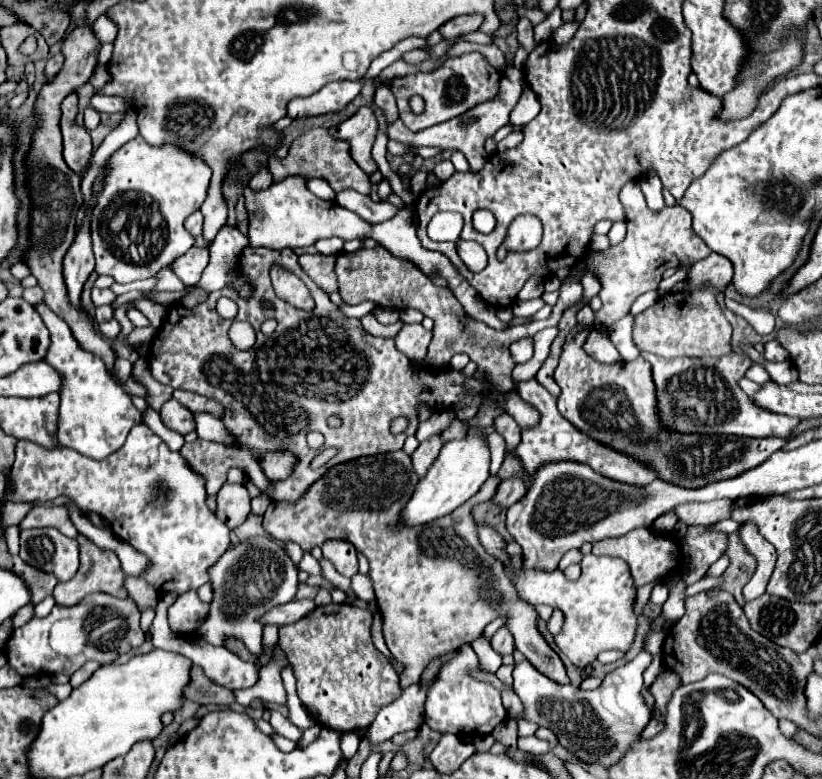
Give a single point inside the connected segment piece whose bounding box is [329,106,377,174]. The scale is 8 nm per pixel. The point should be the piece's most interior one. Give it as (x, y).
(360, 129)

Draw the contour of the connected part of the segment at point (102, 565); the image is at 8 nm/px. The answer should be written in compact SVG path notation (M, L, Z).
M77 534L77 544L79 544L79 556L81 556L81 566L79 566L79 572L67 580L67 582L61 582L57 584L53 596L55 596L55 602L61 604L61 606L73 606L77 604L81 598L85 598L87 594L93 594L93 592L105 592L105 594L111 594L111 596L117 596L117 598L125 598L129 596L125 592L125 586L123 586L123 580L125 580L125 572L121 568L121 562L117 558L115 552L109 552L109 550L103 550L103 548L97 548L87 536L83 534Z

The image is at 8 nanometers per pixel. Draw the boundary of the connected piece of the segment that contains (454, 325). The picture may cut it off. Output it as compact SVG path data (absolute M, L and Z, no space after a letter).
M383 246L361 248L357 252L339 252L337 260L335 260L335 272L337 272L339 294L341 294L343 302L347 302L347 304L361 304L361 302L371 300L377 304L377 308L389 308L389 310L415 308L415 310L423 312L425 316L431 316L435 320L435 328L433 328L433 344L427 350L425 364L431 368L447 366L453 354L465 352L477 364L479 372L485 372L487 382L493 384L501 394L511 390L511 370L515 364L511 360L509 346L515 340L535 336L543 328L557 326L563 310L583 298L581 282L577 282L577 280L567 282L559 288L561 296L559 296L557 304L553 306L553 314L547 320L527 320L523 324L517 324L517 326L511 326L511 328L499 332L499 330L489 328L487 324L481 324L481 322L465 316L465 310L461 308L461 304L455 300L455 296L449 290L433 286L433 282L413 262L393 256Z

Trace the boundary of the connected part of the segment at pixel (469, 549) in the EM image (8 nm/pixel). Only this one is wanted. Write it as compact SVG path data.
M403 450L397 452L385 452L377 456L365 456L355 458L343 464L337 464L335 468L329 468L321 480L317 480L309 492L299 502L271 502L263 516L263 528L277 540L293 540L303 550L311 550L313 546L321 546L325 540L349 540L359 552L363 552L369 560L369 578L373 580L373 590L377 598L377 606L383 616L383 634L389 650L397 660L405 664L405 672L401 676L401 686L407 688L415 682L419 682L421 672L425 670L425 664L431 662L437 656L445 656L449 652L457 652L461 644L471 644L477 640L483 632L483 628L493 622L499 616L505 616L505 628L509 628L511 636L515 638L517 650L545 676L559 684L569 684L569 676L565 672L565 666L561 658L553 652L553 648L547 644L543 634L539 632L539 614L535 606L525 604L517 596L517 588L513 588L513 582L509 576L505 576L505 570L501 568L499 560L493 560L485 548L481 548L481 540L477 540L477 524L471 516L474 505L490 500L500 484L497 476L490 476L477 494L472 496L465 504L457 508L457 512L433 520L423 526L415 528L401 528L399 532L393 532L387 528L399 514L399 510L405 506L405 502L413 494L413 464L411 456Z

